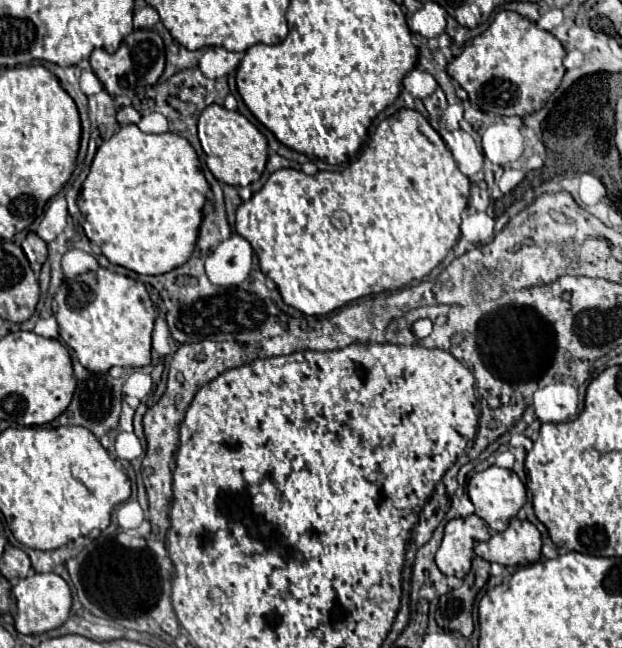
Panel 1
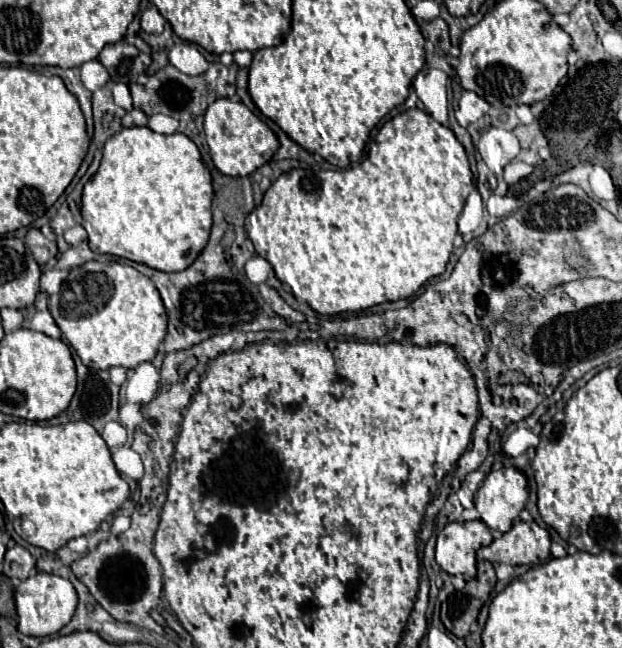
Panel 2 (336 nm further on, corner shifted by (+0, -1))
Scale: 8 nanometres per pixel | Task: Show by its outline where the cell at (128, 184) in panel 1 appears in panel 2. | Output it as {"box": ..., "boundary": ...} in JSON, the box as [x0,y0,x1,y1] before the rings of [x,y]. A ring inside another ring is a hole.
{"box":[81,128,211,272],"boundary":[[[123,128],[111,136],[103,148],[103,160],[97,174],[85,184],[81,214],[83,228],[89,234],[89,248],[95,254],[113,254],[133,262],[147,264],[161,272],[181,272],[189,268],[203,252],[211,232],[211,174],[201,162],[199,148],[185,134],[157,134],[151,128]]]}

